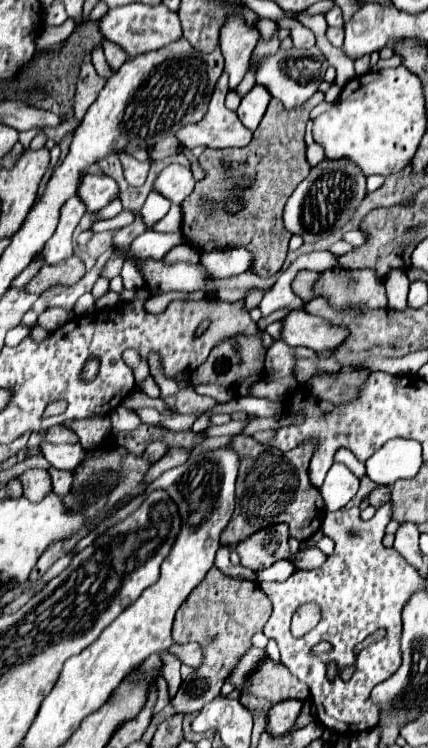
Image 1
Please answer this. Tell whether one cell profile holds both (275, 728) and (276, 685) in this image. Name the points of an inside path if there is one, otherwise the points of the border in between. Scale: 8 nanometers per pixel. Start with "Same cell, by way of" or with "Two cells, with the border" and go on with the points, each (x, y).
Two cells, with the border (267, 714), (278, 702), (287, 699), (298, 699), (303, 701)

